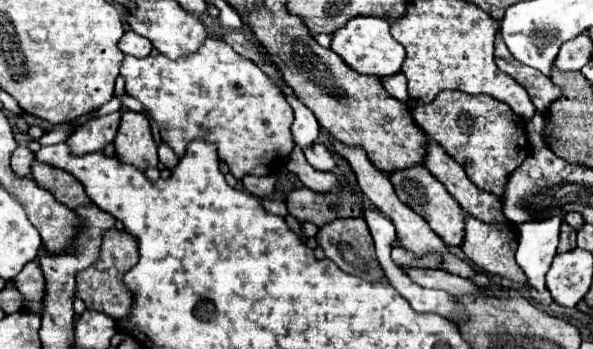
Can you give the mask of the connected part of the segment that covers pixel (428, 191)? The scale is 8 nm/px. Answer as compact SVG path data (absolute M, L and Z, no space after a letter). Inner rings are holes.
M414 165L408 169L392 171L388 173L388 179L394 185L394 191L402 203L406 203L410 209L414 209L428 225L430 229L440 235L448 245L460 245L464 237L464 209L458 207L458 203L452 199L452 195L444 189L444 185L430 175L430 171L424 165Z

